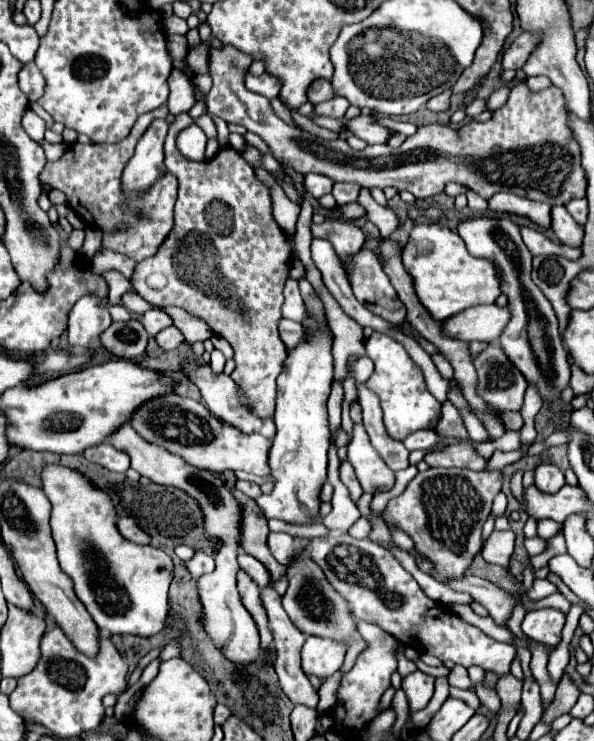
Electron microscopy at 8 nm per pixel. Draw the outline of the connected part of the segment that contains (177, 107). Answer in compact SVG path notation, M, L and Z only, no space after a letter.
M173 69L171 79L169 79L169 111L171 115L179 115L179 113L189 113L191 107L197 103L195 99L195 91L191 87L191 81L187 75L183 75L183 71Z

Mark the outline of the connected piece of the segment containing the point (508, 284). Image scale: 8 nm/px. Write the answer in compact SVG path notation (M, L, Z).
M507 215L501 219L495 217L471 217L463 219L457 225L459 235L463 237L467 249L471 255L487 257L499 267L501 277L501 289L509 297L511 307L511 323L507 331L499 337L499 343L503 351L507 351L507 357L523 375L529 379L529 383L535 383L543 401L549 403L561 403L561 391L569 383L571 369L567 367L567 351L563 347L563 341L557 331L557 319L553 313L551 303L541 293L541 289L531 281L531 259L533 255L525 247L517 223Z

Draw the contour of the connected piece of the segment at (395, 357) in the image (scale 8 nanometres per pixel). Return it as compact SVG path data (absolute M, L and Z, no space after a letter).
M377 331L367 339L365 347L367 347L367 355L375 363L375 373L371 375L367 385L381 399L383 421L385 421L389 435L403 441L407 435L411 435L419 429L425 429L431 423L431 419L439 413L441 403L427 391L423 373L413 363L413 359L405 351L405 347L399 341L395 341L393 337L389 337L385 333L377 333Z

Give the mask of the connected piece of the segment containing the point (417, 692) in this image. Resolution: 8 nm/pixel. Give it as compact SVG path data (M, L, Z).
M415 671L403 679L403 691L409 699L409 713L425 709L434 693L435 678L421 671Z

